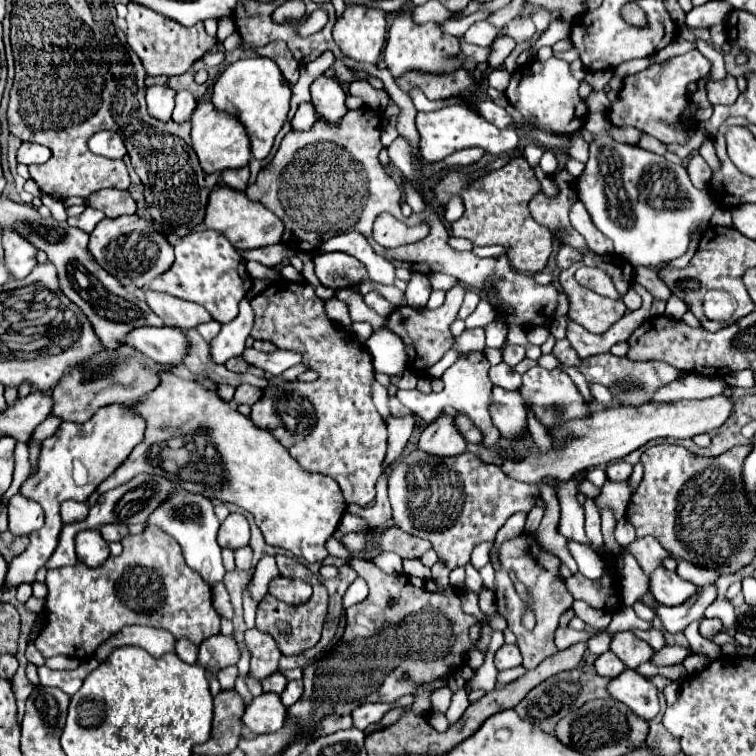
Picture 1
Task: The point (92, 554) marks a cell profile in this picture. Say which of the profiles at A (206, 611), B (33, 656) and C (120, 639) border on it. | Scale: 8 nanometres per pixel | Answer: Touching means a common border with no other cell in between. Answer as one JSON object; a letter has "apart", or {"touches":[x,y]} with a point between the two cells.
{"A":{"touches":[94,566]},"B":"apart","C":"apart"}

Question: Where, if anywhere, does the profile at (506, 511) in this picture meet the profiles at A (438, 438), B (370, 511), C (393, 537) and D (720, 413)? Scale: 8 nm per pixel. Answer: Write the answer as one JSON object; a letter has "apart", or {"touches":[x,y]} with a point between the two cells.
{"A":{"touches":[439,456]},"B":{"touches":[388,496]},"C":{"touches":[414,535]},"D":{"touches":[500,468]}}

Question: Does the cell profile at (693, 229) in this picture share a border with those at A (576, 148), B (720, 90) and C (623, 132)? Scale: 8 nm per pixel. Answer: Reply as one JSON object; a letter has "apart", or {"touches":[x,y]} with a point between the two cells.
{"A":{"touches":[588,152]},"B":"apart","C":{"touches":[620,141]}}

